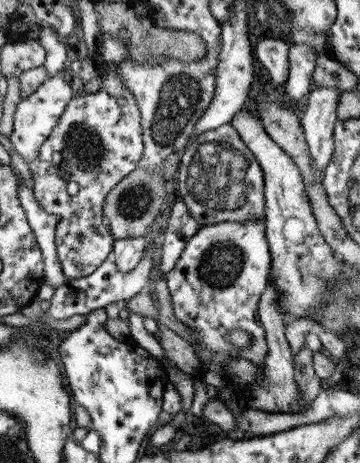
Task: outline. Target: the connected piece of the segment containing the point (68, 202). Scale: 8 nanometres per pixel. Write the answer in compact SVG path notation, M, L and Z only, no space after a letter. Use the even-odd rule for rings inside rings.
M102 37L100 45L95 51L94 61L98 66L98 74L101 76L103 87L97 93L82 93L71 99L65 112L59 118L57 125L49 137L41 144L38 151L37 163L31 166L33 179L31 182L37 203L45 210L45 213L54 216L56 220L55 245L57 257L61 269L67 280L81 279L91 275L105 260L111 258L114 246L114 237L106 224L103 215L106 195L129 173L138 169L143 155L144 145L142 140L142 127L140 112L135 97L123 87L123 80L115 68L125 62L127 58L127 43L114 37ZM63 151L65 153L62 163L53 163L53 153ZM69 182L77 183L79 190L75 195L67 192Z

